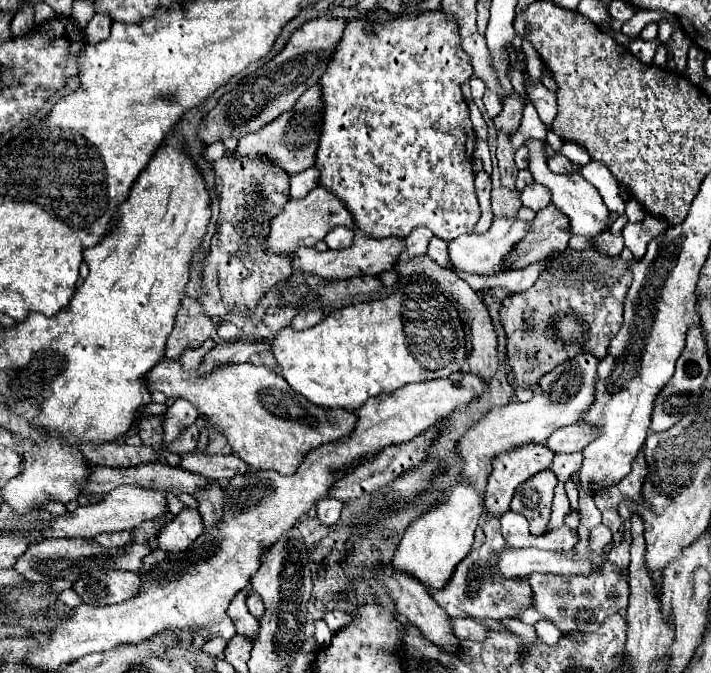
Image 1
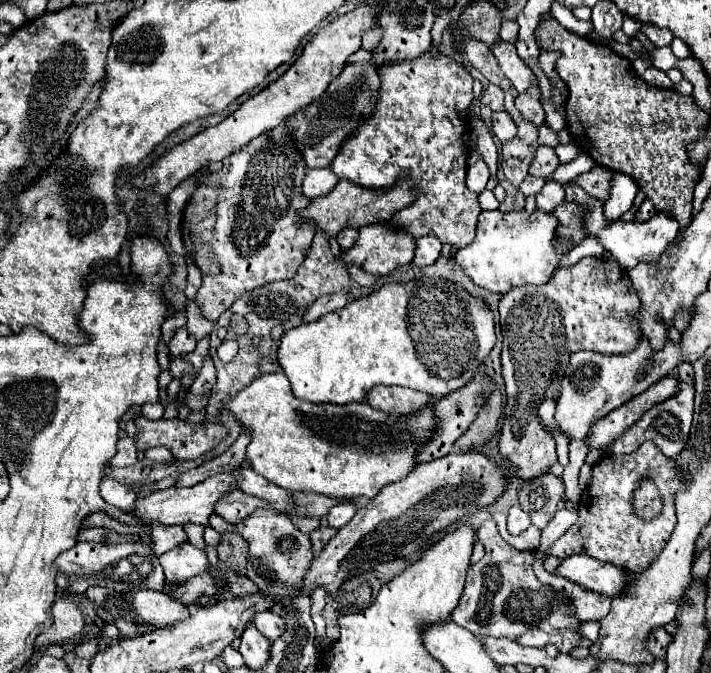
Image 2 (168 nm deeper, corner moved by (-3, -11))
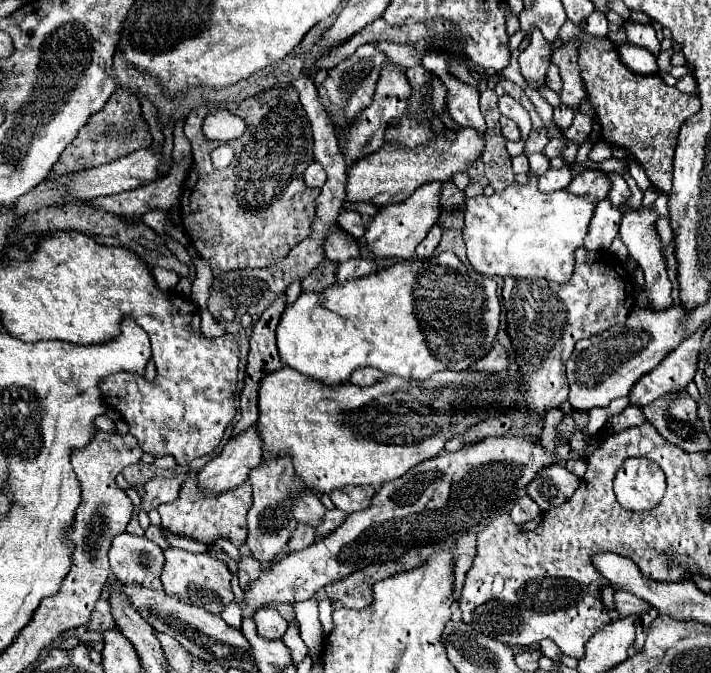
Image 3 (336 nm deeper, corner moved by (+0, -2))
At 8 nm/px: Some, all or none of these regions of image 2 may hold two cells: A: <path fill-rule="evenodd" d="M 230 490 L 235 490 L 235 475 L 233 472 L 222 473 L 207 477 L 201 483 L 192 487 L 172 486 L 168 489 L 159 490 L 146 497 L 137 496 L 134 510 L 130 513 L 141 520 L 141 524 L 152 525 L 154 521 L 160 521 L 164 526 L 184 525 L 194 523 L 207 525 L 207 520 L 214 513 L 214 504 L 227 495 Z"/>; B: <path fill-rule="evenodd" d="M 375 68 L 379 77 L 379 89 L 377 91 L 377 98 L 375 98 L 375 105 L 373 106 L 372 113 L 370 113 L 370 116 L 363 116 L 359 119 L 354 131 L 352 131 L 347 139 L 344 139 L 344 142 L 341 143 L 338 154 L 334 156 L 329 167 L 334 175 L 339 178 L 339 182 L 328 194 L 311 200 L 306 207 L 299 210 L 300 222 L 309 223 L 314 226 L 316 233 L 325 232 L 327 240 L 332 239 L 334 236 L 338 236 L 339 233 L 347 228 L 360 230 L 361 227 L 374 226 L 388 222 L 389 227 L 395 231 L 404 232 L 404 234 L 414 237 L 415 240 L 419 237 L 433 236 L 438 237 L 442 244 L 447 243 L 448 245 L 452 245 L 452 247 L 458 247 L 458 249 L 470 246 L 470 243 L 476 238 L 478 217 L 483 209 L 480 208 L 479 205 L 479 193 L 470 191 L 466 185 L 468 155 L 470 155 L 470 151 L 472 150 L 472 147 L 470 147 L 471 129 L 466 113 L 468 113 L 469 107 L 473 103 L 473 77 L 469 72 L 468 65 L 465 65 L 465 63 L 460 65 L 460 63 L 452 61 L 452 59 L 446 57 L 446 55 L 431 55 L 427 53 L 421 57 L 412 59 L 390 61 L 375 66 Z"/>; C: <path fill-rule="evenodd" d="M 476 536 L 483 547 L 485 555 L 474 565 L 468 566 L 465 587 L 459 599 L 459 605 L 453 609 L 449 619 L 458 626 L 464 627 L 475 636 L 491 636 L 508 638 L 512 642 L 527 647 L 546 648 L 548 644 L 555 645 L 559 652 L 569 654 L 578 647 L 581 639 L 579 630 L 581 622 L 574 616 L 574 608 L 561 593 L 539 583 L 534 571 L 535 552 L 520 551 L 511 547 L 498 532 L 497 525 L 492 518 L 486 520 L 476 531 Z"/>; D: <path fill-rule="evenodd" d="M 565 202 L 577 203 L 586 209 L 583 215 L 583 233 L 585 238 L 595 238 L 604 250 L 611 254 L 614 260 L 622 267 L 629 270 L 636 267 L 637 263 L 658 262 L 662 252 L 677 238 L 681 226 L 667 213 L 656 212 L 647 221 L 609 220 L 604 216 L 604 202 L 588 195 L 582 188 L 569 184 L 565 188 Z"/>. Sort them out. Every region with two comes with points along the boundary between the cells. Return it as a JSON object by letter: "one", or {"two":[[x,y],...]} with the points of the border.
{"A":"one","B":{"two":[[339,180],[379,190],[394,186],[402,178],[410,186],[413,199],[388,221]]},"C":"one","D":"one"}

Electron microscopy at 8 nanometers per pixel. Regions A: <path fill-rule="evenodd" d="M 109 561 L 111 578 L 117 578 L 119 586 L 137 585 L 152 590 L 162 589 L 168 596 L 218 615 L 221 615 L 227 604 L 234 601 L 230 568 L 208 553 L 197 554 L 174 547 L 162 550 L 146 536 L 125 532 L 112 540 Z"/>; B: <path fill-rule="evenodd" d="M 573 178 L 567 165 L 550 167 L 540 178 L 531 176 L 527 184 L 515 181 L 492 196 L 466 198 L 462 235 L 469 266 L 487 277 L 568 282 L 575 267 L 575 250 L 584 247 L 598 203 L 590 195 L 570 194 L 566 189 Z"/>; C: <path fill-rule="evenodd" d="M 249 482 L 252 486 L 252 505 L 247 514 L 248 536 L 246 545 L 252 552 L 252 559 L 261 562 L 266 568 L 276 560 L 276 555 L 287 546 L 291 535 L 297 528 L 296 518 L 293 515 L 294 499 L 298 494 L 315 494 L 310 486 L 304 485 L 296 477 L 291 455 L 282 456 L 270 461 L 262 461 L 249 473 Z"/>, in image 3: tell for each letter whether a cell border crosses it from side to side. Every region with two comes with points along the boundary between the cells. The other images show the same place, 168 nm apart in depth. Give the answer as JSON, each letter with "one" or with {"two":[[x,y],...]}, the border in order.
{"A":{"two":[[164,550],[164,561],[159,577],[162,588]]},"B":{"two":[[538,178],[537,186],[543,192],[565,189]]},"C":"one"}

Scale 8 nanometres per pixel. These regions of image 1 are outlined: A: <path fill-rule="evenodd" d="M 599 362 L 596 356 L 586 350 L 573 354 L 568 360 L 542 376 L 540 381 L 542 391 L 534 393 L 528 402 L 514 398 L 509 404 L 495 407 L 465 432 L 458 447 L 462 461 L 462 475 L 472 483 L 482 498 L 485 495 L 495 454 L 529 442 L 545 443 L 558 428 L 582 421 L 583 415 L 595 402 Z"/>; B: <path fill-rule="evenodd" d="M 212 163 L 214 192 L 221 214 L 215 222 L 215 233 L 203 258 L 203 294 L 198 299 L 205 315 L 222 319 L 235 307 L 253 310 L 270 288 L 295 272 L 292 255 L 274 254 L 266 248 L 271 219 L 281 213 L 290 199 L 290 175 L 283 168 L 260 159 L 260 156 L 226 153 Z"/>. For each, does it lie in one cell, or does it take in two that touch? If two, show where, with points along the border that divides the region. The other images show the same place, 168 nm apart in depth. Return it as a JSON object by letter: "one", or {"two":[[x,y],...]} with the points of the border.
{"A":"one","B":"one"}

